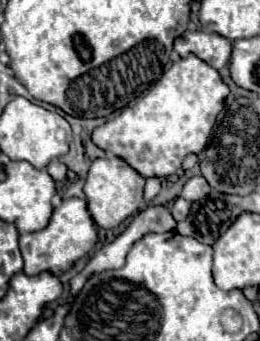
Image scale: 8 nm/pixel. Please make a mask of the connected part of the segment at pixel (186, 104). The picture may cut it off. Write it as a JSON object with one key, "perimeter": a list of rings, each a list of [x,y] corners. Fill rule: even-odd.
{"perimeter":[[[189,54],[187,58],[175,62],[115,118],[95,128],[93,144],[123,158],[145,178],[171,176],[177,168],[181,168],[187,154],[201,152],[207,146],[217,114],[223,110],[227,92],[229,88],[221,80],[219,72]]]}

